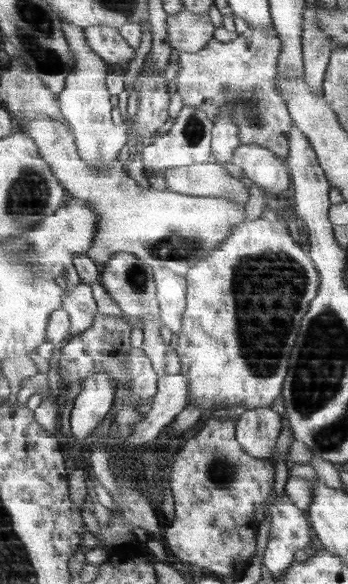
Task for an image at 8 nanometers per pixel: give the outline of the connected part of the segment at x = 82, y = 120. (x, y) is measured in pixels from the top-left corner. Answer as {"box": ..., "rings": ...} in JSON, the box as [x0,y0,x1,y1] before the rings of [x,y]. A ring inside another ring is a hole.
{"box":[58,21,128,166],"rings":[[[63,21],[62,28],[75,53],[77,67],[66,79],[66,88],[58,94],[61,118],[74,130],[78,152],[91,165],[105,166],[113,163],[128,144],[128,129],[121,129],[111,119],[113,103],[105,79],[111,70],[105,61],[91,49],[83,28]]]}

